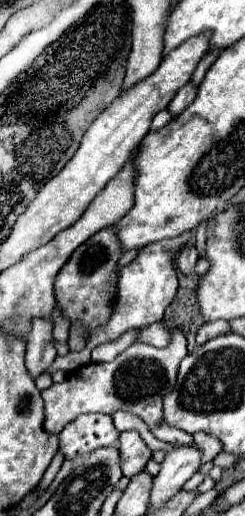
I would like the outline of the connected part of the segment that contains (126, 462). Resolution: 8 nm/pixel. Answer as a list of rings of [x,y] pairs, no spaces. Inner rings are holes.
[[[137,431],[121,433],[119,453],[121,453],[121,471],[125,477],[131,477],[143,471],[151,457],[151,449],[145,445],[145,441],[139,437]]]

